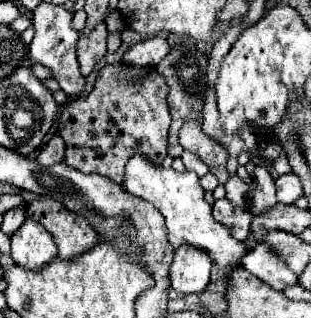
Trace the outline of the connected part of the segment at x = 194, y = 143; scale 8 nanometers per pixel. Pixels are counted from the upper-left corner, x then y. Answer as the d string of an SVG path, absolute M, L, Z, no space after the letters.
M190 119L180 129L180 145L192 153L196 153L208 167L226 165L228 153L226 149L212 137L202 131L202 123Z

